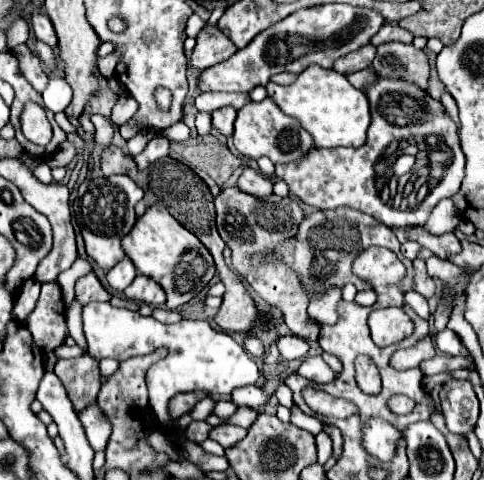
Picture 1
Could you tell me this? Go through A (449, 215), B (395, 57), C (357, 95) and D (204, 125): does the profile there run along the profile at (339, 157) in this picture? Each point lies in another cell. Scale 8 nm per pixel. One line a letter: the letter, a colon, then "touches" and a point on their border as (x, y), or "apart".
A: touches (434, 208)
B: touches (404, 79)
C: touches (366, 132)
D: apart

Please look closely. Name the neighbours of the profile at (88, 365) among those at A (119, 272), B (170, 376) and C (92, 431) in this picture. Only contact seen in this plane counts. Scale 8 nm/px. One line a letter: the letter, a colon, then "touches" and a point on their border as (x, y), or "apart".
A: apart
B: touches (92, 356)
C: touches (87, 407)

